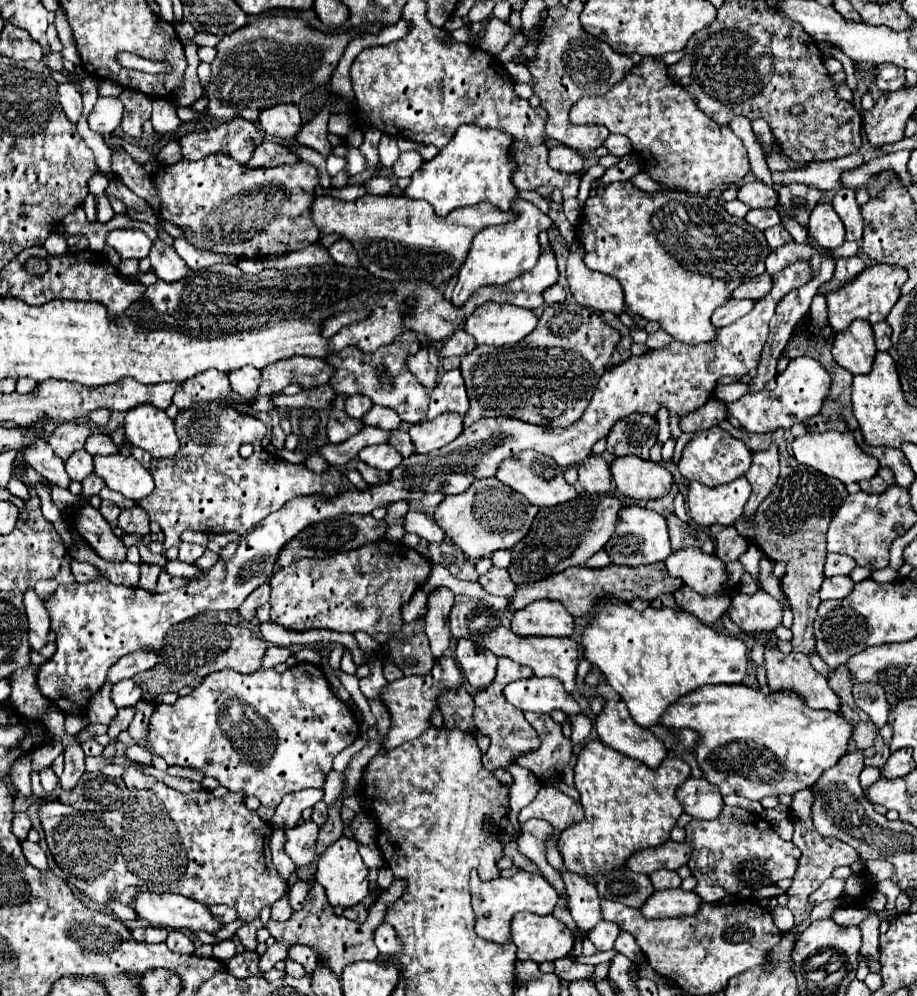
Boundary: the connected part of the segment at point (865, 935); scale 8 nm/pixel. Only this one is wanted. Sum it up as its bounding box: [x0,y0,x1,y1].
[860,913,880,973]

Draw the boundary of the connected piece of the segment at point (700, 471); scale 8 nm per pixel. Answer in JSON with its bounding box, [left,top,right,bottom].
[678,425,752,487]

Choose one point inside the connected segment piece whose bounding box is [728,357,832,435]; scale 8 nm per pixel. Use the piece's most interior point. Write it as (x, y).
(803, 387)

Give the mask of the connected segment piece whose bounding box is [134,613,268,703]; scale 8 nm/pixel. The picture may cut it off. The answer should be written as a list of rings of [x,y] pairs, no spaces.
[[[204,613],[184,623],[170,627],[164,637],[164,647],[160,653],[160,661],[146,673],[134,675],[134,681],[142,689],[142,699],[150,703],[160,703],[162,695],[168,691],[180,691],[182,687],[190,685],[198,677],[206,677],[208,673],[220,669],[234,669],[240,673],[256,673],[262,665],[262,657],[268,645],[262,641],[254,631],[222,623],[216,613]]]

